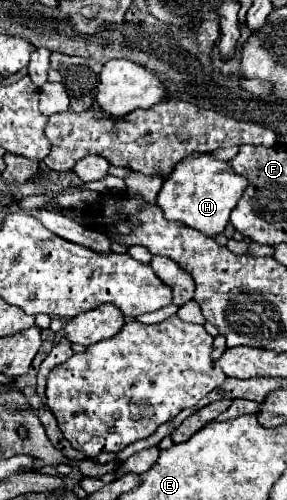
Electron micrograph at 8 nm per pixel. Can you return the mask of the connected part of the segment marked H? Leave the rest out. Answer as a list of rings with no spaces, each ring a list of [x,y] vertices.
[[[192,154],[174,168],[170,178],[158,192],[156,202],[164,210],[166,220],[180,222],[188,228],[202,232],[204,236],[216,238],[216,234],[224,232],[230,212],[234,210],[238,198],[244,194],[246,186],[246,178],[234,174],[228,162],[214,160],[210,154]]]

